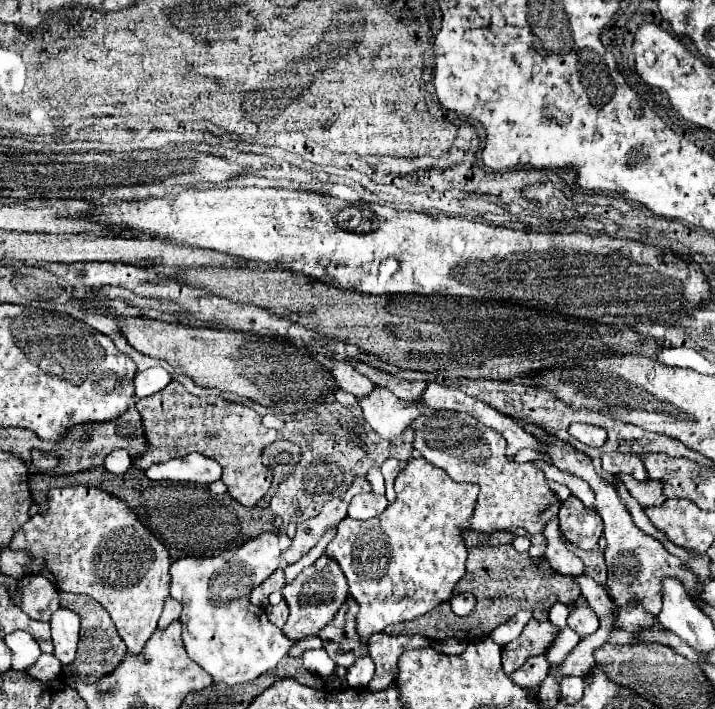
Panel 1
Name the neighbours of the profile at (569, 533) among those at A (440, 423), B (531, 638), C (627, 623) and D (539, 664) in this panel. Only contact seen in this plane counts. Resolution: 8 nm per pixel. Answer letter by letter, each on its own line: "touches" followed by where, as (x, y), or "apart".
A: touches (559, 509)
B: apart
C: apart
D: apart

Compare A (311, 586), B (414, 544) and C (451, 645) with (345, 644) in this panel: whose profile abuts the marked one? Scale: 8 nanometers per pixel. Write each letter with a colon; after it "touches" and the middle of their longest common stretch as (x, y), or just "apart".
A: touches (334, 616)
B: touches (356, 618)
C: apart

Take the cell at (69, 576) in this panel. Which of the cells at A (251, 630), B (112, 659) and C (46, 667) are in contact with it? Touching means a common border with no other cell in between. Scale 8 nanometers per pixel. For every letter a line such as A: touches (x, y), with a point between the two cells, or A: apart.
A: touches (170, 579)
B: touches (104, 609)
C: apart

